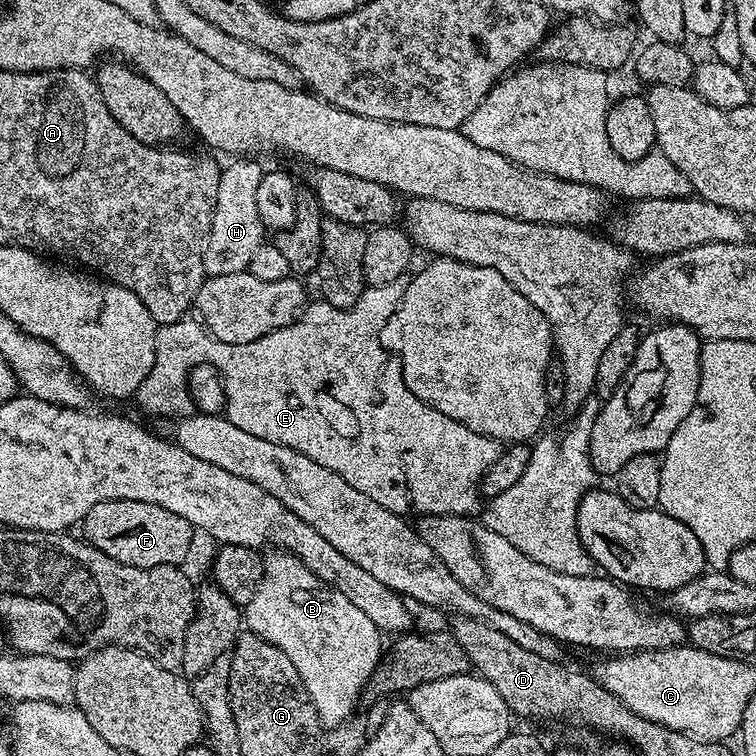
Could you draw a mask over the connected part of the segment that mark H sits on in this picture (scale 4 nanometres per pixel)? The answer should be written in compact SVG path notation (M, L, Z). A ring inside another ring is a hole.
M236 158L233 164L224 164L220 181L218 182L218 202L214 210L214 218L210 226L210 234L204 251L204 270L208 276L221 276L222 274L238 274L246 272L250 266L250 258L254 258L254 250L266 243L266 229L262 218L258 218L258 182L262 182L265 169L260 168L259 159Z

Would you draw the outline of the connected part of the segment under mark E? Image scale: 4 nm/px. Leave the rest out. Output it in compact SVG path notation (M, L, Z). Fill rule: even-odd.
M403 279L386 286L365 287L358 302L349 308L336 308L323 298L317 299L317 304L309 303L290 326L274 330L254 342L230 344L214 339L192 318L159 325L155 334L154 366L139 386L135 403L158 418L177 420L193 415L195 404L189 390L189 375L200 363L212 364L224 379L223 415L238 426L238 430L306 454L391 512L472 516L475 508L477 511L482 504L480 479L498 462L502 444L488 436L474 434L474 430L462 426L462 422L446 418L446 414L410 394L402 378L399 355L392 353L391 356L380 341L380 331L391 316L393 319L397 315L405 287Z

